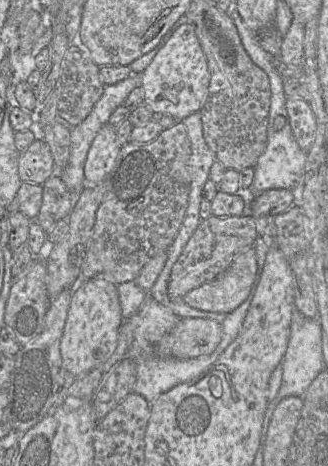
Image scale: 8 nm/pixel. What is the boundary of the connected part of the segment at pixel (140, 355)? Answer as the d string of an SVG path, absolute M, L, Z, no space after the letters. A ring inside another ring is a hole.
M252 285L248 298L235 310L226 315L221 324L222 335L217 348L210 355L191 359L165 358L157 354L155 346L173 329L179 317L169 307L147 295L146 301L138 311L140 323L135 330L134 339L126 354L126 357L130 357L136 365L136 381L133 386L133 392L143 396L151 404L159 395L169 391L178 384L191 381L202 374L236 339L250 307L256 287L257 285Z

